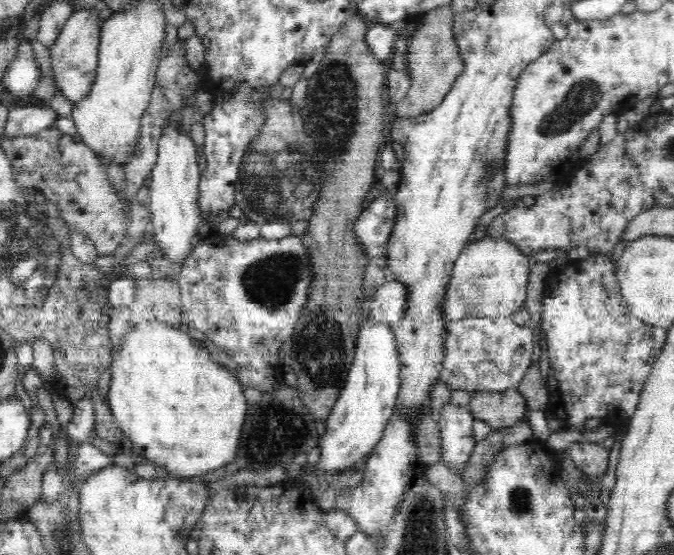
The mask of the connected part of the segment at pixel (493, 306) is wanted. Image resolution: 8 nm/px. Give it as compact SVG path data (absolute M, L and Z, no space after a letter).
M485 236L470 242L453 267L444 302L447 323L465 317L514 317L523 308L526 287L530 280L531 258L526 257L507 237Z

